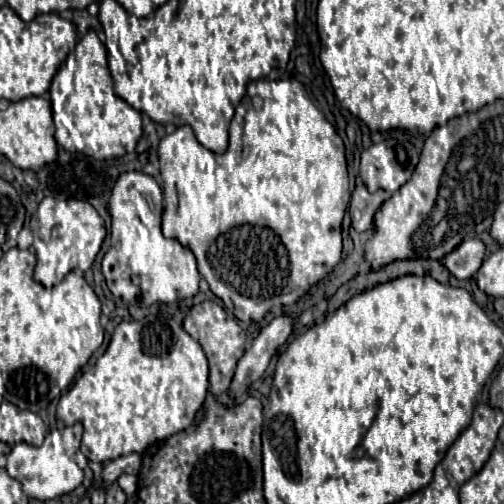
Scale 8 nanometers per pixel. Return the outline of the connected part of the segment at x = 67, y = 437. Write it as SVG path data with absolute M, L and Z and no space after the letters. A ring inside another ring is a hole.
M74 424L74 426L64 428L62 432L60 430L50 432L42 446L30 446L30 444L20 442L8 454L6 470L12 478L20 480L22 490L28 498L52 500L56 496L68 494L74 488L78 488L84 480L84 472L74 462L74 454L80 448L80 438L82 438L82 424Z

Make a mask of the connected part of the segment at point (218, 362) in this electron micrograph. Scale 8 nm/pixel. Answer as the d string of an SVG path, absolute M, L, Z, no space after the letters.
M210 300L196 304L188 310L188 314L184 318L184 330L194 340L198 340L206 352L206 358L210 364L210 392L218 398L220 394L224 394L228 390L228 384L232 380L232 372L236 370L236 360L244 354L246 334L238 326L238 322L224 312L224 308L220 308L216 302L210 302Z

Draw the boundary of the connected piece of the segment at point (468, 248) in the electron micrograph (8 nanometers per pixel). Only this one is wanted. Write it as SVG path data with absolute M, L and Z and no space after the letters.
M478 238L464 240L448 256L444 256L444 266L458 280L466 280L478 272L484 258L484 244Z

